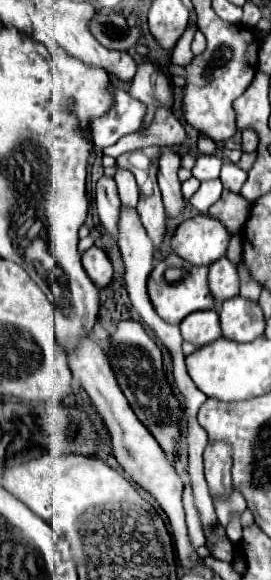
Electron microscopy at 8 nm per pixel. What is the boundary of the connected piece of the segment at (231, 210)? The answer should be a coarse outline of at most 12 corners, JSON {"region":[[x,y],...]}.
{"region":[[224,189],[208,215],[228,231],[240,231],[248,219],[248,201]]}

